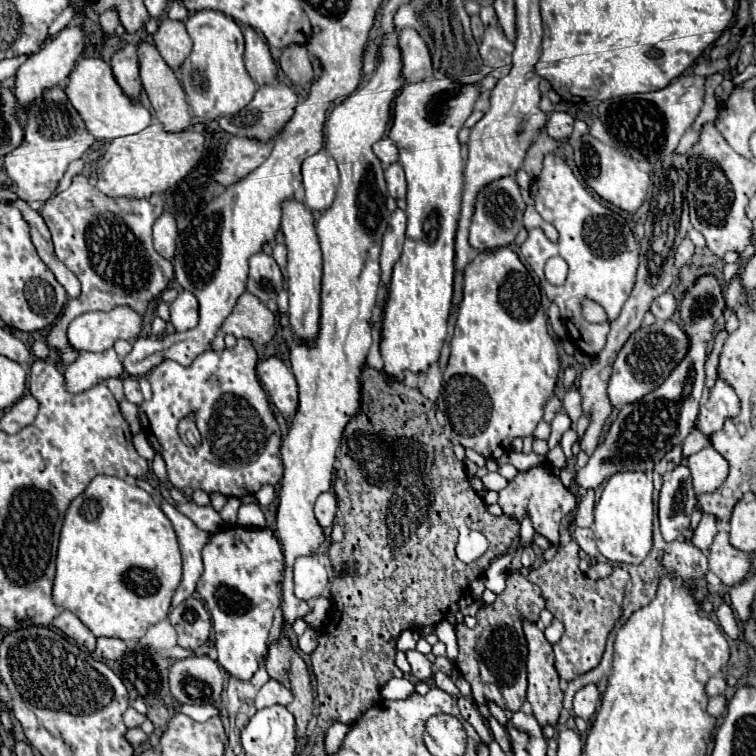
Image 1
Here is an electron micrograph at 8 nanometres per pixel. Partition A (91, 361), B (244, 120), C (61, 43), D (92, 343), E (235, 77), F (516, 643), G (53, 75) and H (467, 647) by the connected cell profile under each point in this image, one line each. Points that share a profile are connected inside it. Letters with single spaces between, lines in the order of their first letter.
A
B
C G
D
E
F H

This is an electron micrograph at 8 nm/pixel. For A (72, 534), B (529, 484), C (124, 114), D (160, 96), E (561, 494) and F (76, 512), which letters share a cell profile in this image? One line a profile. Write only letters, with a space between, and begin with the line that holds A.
A F
B E
C
D

